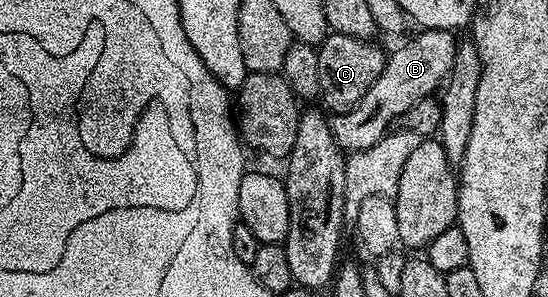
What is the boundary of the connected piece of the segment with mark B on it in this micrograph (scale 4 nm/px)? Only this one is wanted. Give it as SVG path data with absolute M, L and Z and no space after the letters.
M422 29L413 42L405 42L394 54L390 53L385 59L383 72L379 72L379 80L367 88L363 100L355 104L345 114L332 115L331 125L335 140L341 145L342 151L354 152L371 148L377 141L384 137L387 131L411 108L411 104L419 104L419 100L430 97L434 93L433 89L440 87L449 76L452 62L455 60L458 39L452 30L426 30Z

